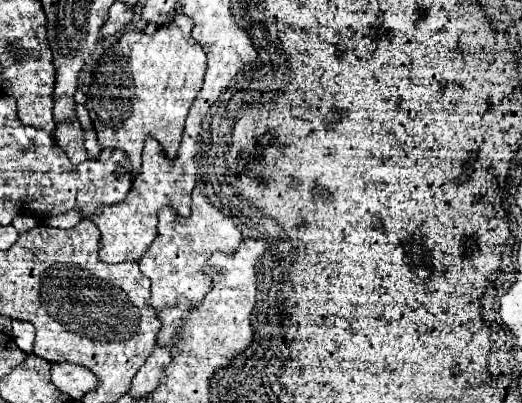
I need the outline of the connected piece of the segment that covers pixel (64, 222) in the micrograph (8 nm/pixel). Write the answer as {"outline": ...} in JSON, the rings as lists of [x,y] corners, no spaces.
{"outline":[[[71,210],[71,212],[65,212],[61,216],[49,218],[47,224],[53,226],[53,228],[69,230],[69,228],[75,228],[75,224],[79,224],[79,220],[83,220],[83,218],[89,218],[89,216],[83,216],[83,212],[79,212],[79,210]]]}

